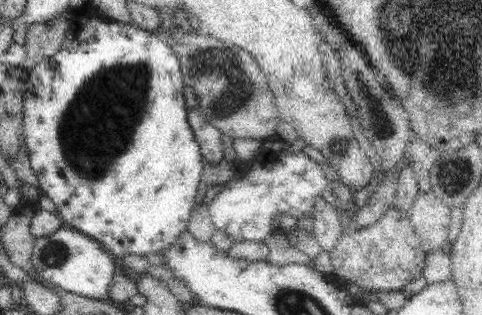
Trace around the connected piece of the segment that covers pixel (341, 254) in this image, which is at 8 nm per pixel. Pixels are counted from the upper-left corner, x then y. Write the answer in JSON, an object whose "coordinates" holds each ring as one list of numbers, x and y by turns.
{"coordinates":[[390,207,376,223,366,229,350,229,342,233,330,253,333,273,345,283,353,283,365,291,402,292,408,283,423,277,425,253,414,231,408,213]]}

